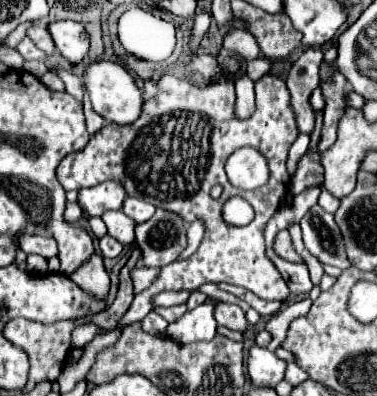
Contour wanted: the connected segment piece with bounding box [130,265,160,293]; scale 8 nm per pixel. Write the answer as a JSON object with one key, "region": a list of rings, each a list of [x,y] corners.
{"region":[[[144,265],[134,267],[134,269],[130,271],[132,283],[134,283],[134,291],[138,293],[140,289],[146,289],[146,287],[158,277],[158,273],[160,273],[160,269],[150,269],[150,267],[144,267]]]}

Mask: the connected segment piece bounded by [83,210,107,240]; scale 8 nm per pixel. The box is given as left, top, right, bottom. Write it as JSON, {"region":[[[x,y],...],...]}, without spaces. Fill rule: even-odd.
{"region":[[[83,210],[83,216],[88,220],[92,234],[100,240],[107,234],[107,228],[104,222],[99,217],[89,217],[86,211]]]}

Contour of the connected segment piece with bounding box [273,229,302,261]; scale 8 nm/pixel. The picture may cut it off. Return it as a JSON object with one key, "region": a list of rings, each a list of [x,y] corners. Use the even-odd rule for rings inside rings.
{"region":[[[287,229],[281,230],[274,241],[274,251],[276,255],[280,255],[282,259],[288,259],[288,261],[302,261],[300,255],[292,249],[292,241]]]}

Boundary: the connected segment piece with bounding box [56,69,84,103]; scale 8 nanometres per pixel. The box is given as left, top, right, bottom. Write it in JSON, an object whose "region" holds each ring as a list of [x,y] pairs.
{"region":[[[56,69],[56,73],[58,73],[58,75],[60,75],[60,79],[64,81],[66,91],[68,91],[76,101],[80,101],[80,103],[82,103],[82,99],[84,99],[82,79],[80,79],[80,77],[76,77],[76,75],[72,75],[72,73],[68,73],[68,71],[62,71],[62,69]]]}

